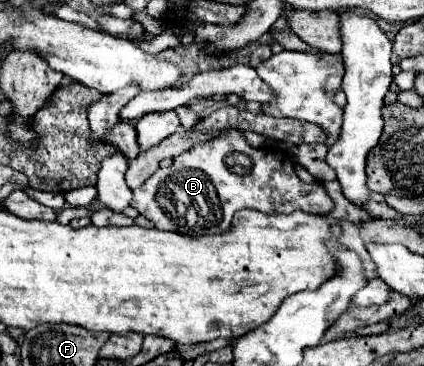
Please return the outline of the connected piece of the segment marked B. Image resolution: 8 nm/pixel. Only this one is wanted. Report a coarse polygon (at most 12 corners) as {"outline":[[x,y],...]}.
{"outline":[[237,129],[177,155],[129,205],[157,229],[223,233],[231,215],[319,215],[323,183]]}

